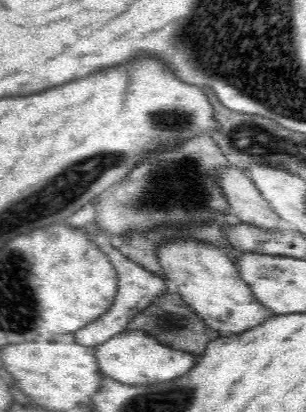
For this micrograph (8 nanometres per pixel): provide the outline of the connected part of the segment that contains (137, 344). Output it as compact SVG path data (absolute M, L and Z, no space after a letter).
M122 331L94 348L101 373L125 385L172 381L187 374L197 363L197 357L192 352L171 348L139 331Z

